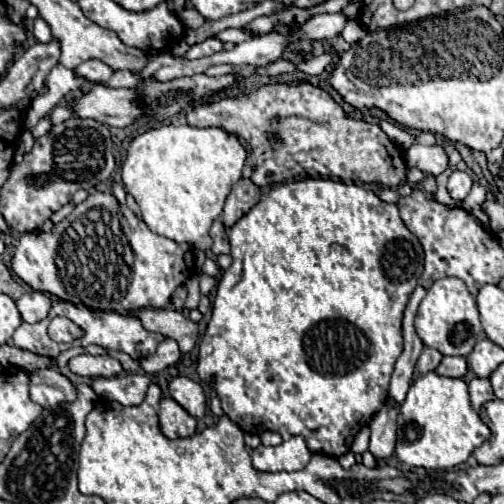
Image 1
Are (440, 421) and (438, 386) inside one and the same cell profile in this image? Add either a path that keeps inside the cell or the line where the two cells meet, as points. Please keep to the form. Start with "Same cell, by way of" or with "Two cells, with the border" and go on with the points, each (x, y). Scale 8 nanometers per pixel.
Same cell, by way of (435, 404)

